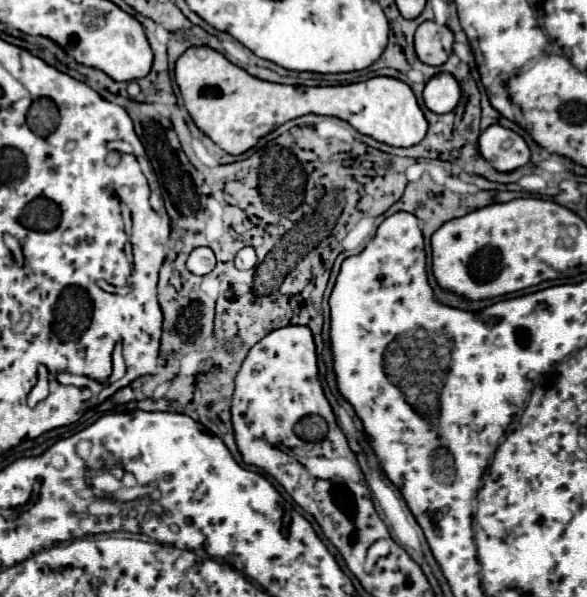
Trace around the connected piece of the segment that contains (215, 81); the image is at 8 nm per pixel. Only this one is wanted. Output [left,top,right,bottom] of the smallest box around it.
[175,47,427,155]

